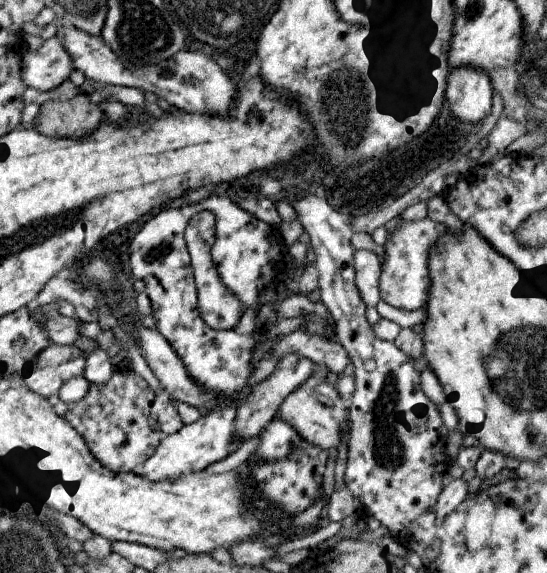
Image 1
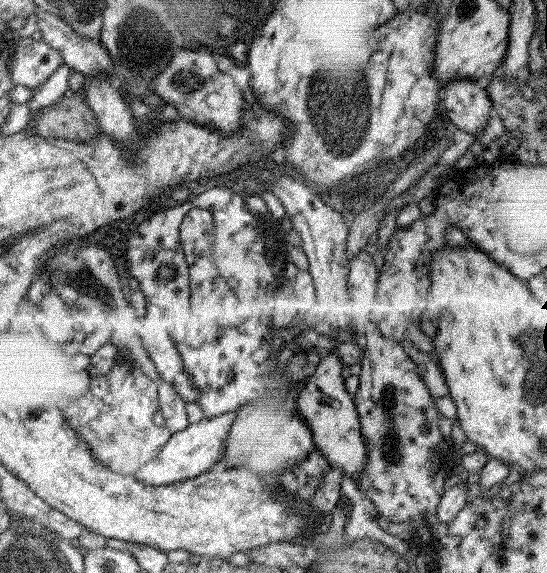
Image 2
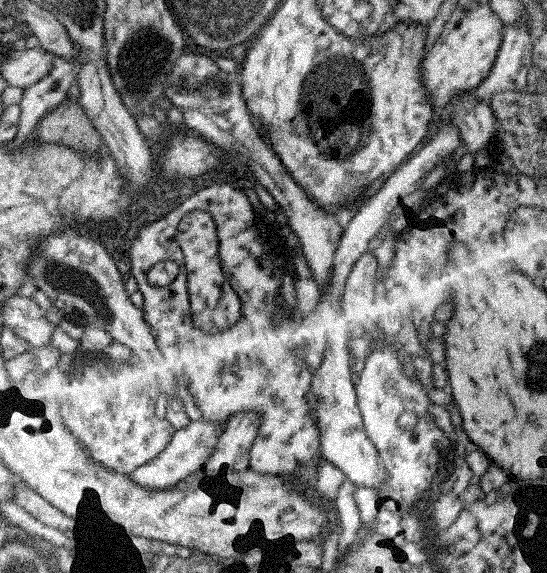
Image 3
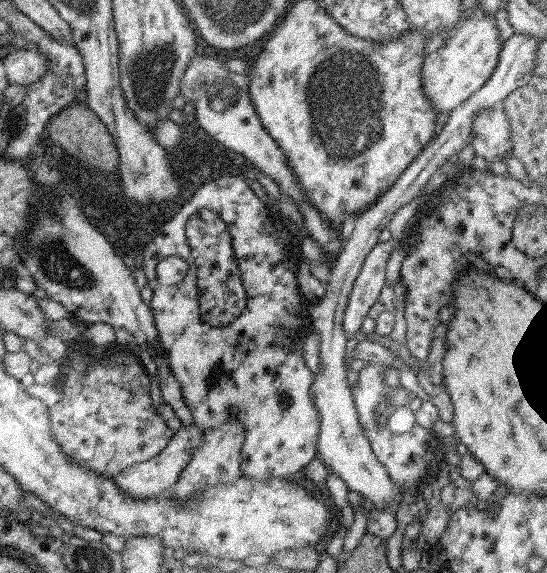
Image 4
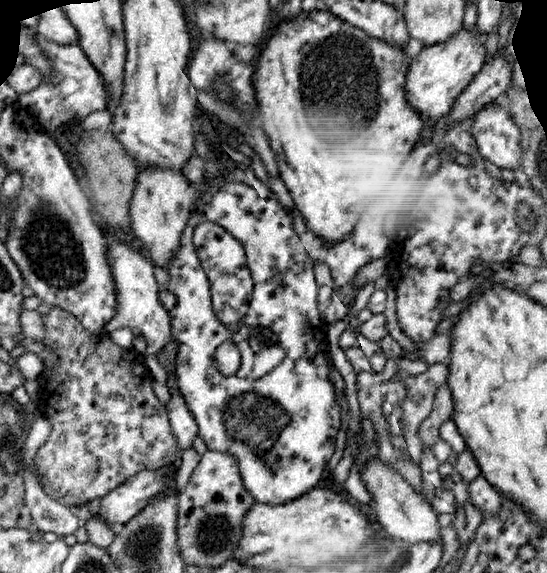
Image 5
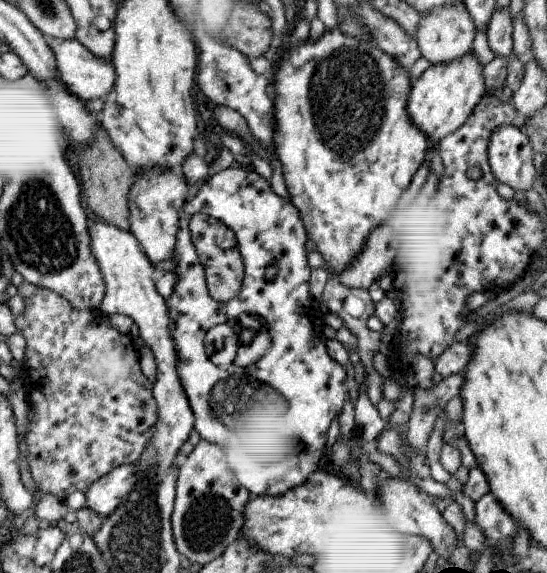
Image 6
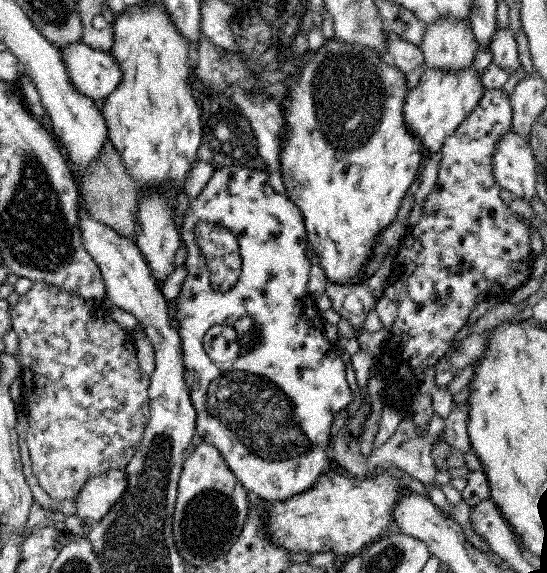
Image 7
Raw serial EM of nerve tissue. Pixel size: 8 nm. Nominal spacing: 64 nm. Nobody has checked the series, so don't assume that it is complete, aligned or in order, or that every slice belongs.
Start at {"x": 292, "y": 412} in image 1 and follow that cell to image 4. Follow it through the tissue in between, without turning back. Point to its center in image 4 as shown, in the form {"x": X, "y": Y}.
{"x": 342, "y": 445}

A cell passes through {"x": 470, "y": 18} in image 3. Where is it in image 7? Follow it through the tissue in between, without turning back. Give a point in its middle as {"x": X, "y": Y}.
{"x": 443, "y": 100}

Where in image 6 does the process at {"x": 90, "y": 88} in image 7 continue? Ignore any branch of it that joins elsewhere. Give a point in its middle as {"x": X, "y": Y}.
{"x": 83, "y": 74}

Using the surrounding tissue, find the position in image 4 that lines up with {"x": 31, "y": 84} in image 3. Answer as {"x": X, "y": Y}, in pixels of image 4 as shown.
{"x": 39, "y": 82}

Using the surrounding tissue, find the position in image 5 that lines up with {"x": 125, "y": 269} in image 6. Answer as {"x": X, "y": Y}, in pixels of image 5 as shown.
{"x": 133, "y": 281}

